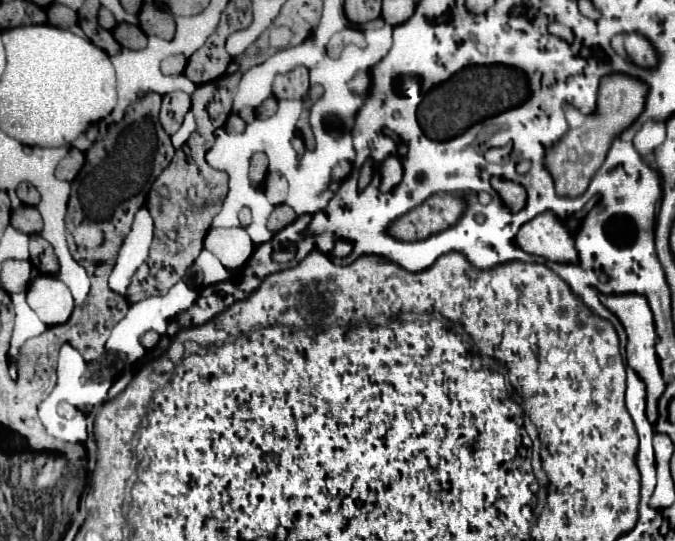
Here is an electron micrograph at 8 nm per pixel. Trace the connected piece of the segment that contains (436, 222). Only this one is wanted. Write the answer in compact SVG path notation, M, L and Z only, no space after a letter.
M435 193L419 207L411 209L395 223L387 233L399 241L423 241L447 227L453 227L467 207L463 193Z

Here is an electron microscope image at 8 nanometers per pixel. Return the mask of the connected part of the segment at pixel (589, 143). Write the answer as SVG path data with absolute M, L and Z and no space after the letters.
M609 75L609 77L601 79L597 111L593 115L587 115L585 123L581 127L569 129L545 153L545 169L551 173L551 177L555 181L557 195L579 197L587 189L591 177L597 173L597 169L605 161L605 155L609 151L611 141L625 127L629 127L639 117L639 113L643 111L645 95L647 95L647 85L637 81L637 79L633 79L633 77Z

